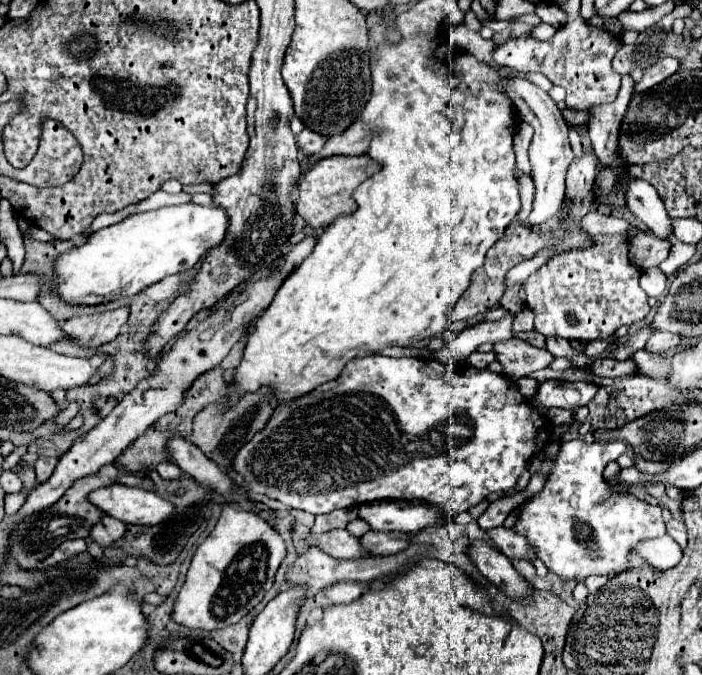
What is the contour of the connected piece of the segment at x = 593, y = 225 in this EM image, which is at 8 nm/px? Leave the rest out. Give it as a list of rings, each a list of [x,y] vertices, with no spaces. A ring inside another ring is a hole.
[[[591,210],[583,218],[583,228],[591,232],[593,236],[597,234],[625,234],[631,230],[631,224],[627,220],[615,218],[615,216],[605,216],[599,210]]]

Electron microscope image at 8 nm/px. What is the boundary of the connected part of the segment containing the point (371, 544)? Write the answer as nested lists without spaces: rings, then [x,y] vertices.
[[[367,532],[359,540],[373,556],[387,556],[405,550],[411,544],[411,536],[405,532]]]

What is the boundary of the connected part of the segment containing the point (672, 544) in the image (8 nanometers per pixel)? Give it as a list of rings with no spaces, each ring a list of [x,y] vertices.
[[[665,534],[661,538],[639,542],[631,552],[631,560],[633,562],[645,560],[653,568],[665,570],[665,568],[673,568],[681,560],[681,548],[669,534]]]

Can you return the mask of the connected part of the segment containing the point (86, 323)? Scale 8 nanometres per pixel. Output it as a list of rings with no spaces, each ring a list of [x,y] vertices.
[[[119,306],[115,310],[107,310],[101,314],[89,314],[89,316],[75,316],[71,320],[65,320],[63,330],[71,336],[71,340],[77,340],[79,344],[89,344],[89,348],[97,348],[99,344],[105,344],[113,340],[119,334],[119,328],[129,318],[129,306]]]

